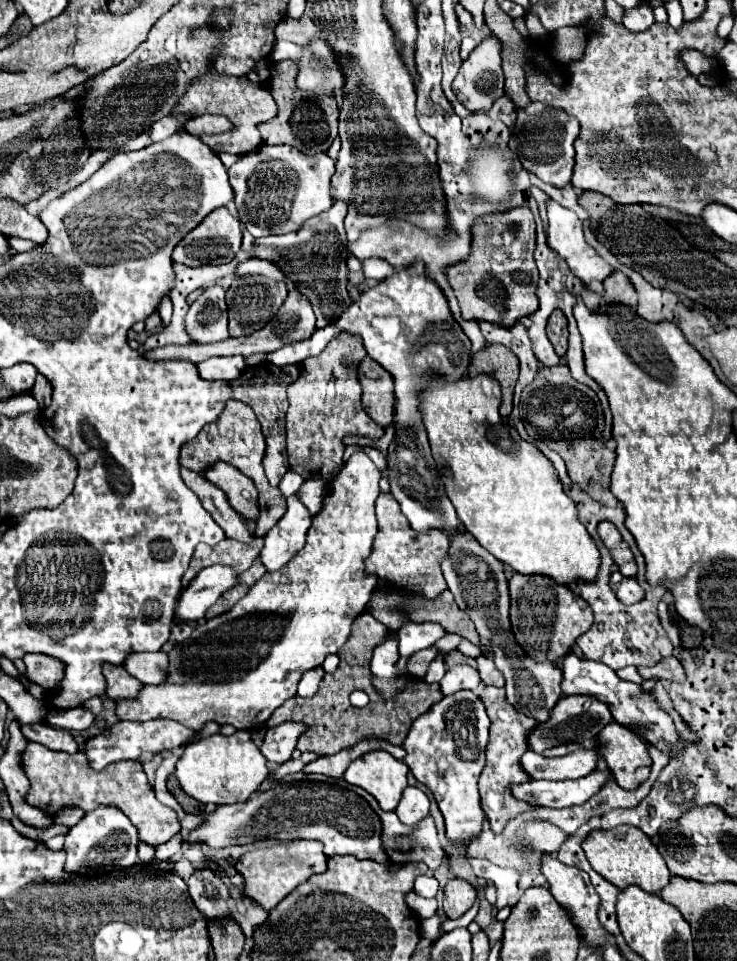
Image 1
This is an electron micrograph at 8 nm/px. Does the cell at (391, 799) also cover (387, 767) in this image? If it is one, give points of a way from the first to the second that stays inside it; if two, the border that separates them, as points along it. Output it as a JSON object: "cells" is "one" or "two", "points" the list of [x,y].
{"cells":"one","points":[[389,797]]}

